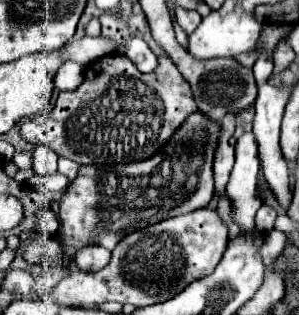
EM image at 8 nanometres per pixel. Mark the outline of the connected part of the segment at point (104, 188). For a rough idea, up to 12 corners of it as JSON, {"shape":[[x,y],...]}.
{"shape":[[194,111],[146,161],[82,165],[64,265],[214,197],[220,123]]}

